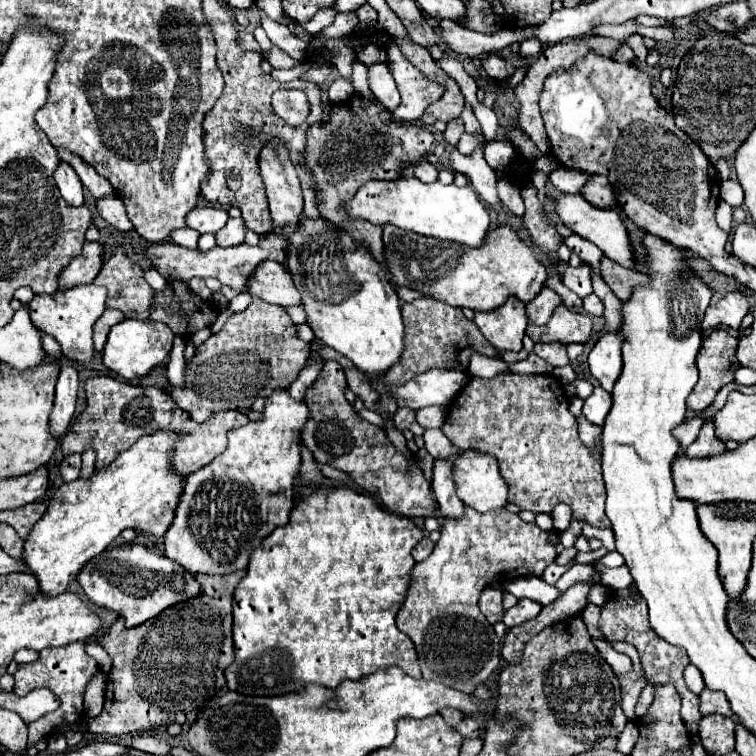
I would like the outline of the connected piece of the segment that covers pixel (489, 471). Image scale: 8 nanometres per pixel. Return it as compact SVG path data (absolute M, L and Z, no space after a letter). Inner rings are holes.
M474 449L464 451L456 461L456 491L458 497L480 513L504 509L508 503L508 483L502 477L492 455Z

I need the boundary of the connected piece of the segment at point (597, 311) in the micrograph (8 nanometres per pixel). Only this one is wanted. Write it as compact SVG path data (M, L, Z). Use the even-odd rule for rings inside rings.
M590 293L588 297L584 297L584 311L592 313L592 315L602 317L604 314L604 306L602 301L598 299L598 295Z

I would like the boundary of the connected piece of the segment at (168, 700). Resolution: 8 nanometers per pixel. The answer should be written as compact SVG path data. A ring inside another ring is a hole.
M246 569L234 571L228 575L196 575L200 583L200 595L176 603L164 609L158 617L148 619L142 625L126 627L124 619L118 617L110 631L104 633L100 645L112 657L112 671L108 675L108 689L104 709L98 717L94 717L88 725L90 733L98 735L124 735L134 733L158 725L190 725L198 717L204 703L214 697L224 685L224 669L234 661L234 647L232 647L232 593L238 581L246 575Z

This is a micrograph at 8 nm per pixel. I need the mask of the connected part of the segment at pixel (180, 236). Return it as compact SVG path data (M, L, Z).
M189 227L184 229L177 229L172 232L171 239L178 245L189 249L197 248L197 243L200 237L200 233Z

